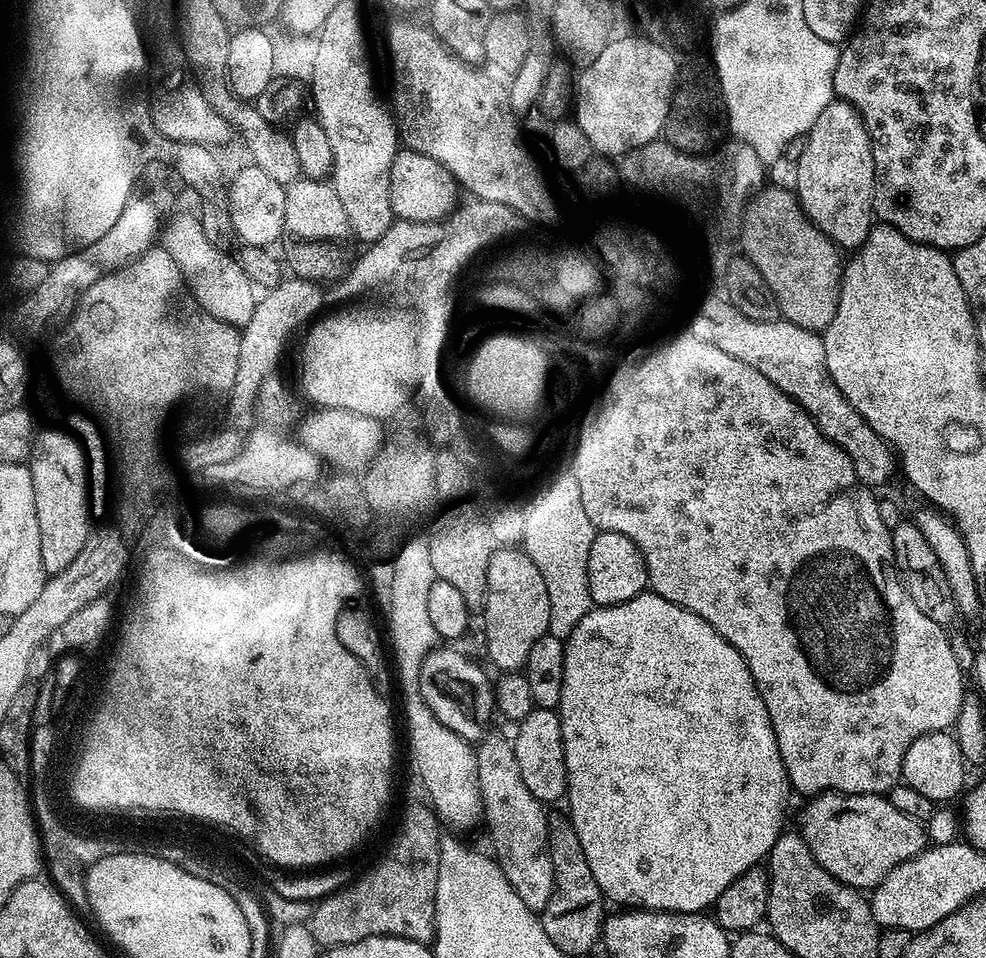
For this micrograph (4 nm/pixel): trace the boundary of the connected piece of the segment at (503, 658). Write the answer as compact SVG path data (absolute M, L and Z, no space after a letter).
M497 547L490 558L488 571L488 598L482 609L484 615L484 636L488 639L488 656L504 674L516 674L527 665L531 652L544 636L549 635L548 627L552 611L550 610L550 594L546 590L546 578L534 566L527 553L518 548Z

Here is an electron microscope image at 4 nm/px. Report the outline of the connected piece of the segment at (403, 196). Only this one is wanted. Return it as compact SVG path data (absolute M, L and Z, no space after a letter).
M401 147L396 153L394 162L390 166L390 206L393 217L409 220L410 222L434 222L447 220L451 212L458 207L458 185L456 179L442 166L442 162L434 162L434 158L426 158L426 154L415 152L412 148Z

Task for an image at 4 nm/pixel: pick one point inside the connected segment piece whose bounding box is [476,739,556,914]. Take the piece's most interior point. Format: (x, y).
(519, 827)

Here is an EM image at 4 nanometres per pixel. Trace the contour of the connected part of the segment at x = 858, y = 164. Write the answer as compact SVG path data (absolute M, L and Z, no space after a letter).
M833 99L831 104L822 110L818 122L808 131L806 150L802 150L802 158L794 162L796 168L796 188L794 195L804 207L804 213L826 233L833 244L841 249L859 250L868 241L874 227L874 198L876 197L876 167L872 153L872 140L864 120L856 113L856 107L846 104L843 100Z

